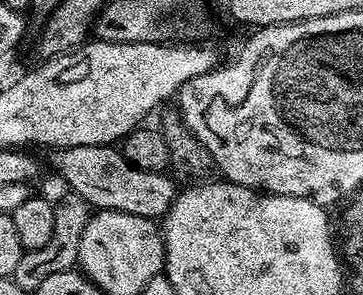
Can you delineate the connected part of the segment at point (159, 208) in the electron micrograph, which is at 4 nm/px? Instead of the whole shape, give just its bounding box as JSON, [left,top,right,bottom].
[52,145,177,220]

